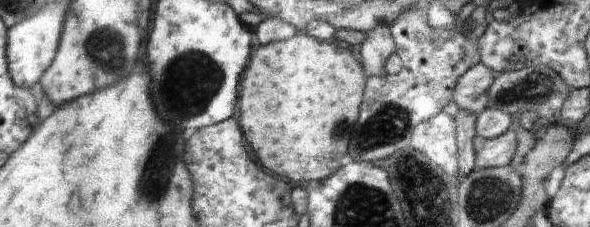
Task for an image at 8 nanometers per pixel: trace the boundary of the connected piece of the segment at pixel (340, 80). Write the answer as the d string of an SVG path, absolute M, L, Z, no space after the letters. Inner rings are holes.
M297 32L290 39L286 41L276 41L274 43L267 43L266 45L257 45L253 50L253 53L249 57L247 66L242 71L244 78L242 79L242 85L238 96L237 105L240 105L240 129L241 133L244 133L244 139L248 139L247 146L252 153L252 156L256 162L268 172L280 175L284 180L289 183L302 183L302 181L320 181L326 179L342 166L340 159L346 155L346 149L348 149L348 143L350 143L350 137L352 137L352 131L356 125L358 119L358 113L362 101L362 91L364 91L364 85L366 85L367 75L362 69L362 64L356 61L356 57L352 55L350 50L338 46L338 42L335 40L320 41L307 33Z

